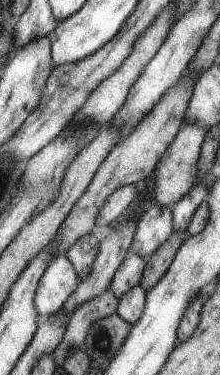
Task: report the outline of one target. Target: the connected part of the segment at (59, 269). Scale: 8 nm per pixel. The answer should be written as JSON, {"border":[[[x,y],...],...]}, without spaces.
{"border":[[[66,254],[50,262],[39,283],[35,304],[40,318],[53,316],[65,306],[71,294],[79,288],[82,279]]]}

